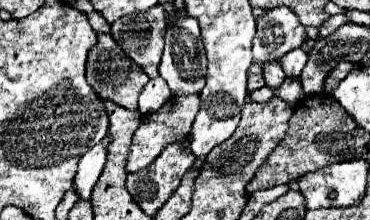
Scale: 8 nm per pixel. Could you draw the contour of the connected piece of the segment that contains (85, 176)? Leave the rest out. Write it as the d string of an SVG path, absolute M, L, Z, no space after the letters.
M104 137L96 147L92 147L88 153L84 153L84 157L80 157L78 161L78 171L74 177L74 191L78 195L78 199L88 201L94 183L100 177L100 171L106 163L106 145L108 145L108 137Z

